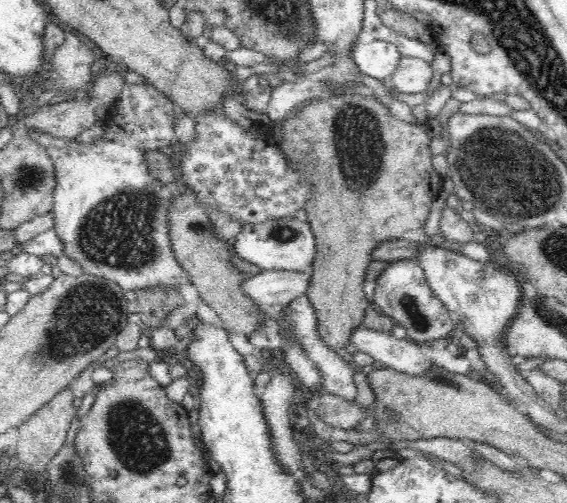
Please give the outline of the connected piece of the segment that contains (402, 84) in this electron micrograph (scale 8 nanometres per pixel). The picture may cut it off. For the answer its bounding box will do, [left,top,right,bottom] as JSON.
[391,56,433,95]

